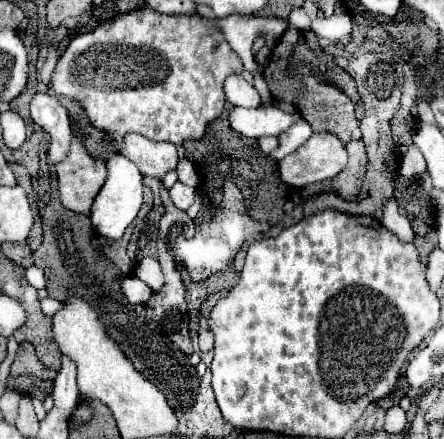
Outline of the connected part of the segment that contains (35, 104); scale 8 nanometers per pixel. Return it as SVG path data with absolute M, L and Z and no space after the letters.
M37 93L31 101L31 119L51 135L51 163L61 163L69 153L71 125L65 107L49 93Z

